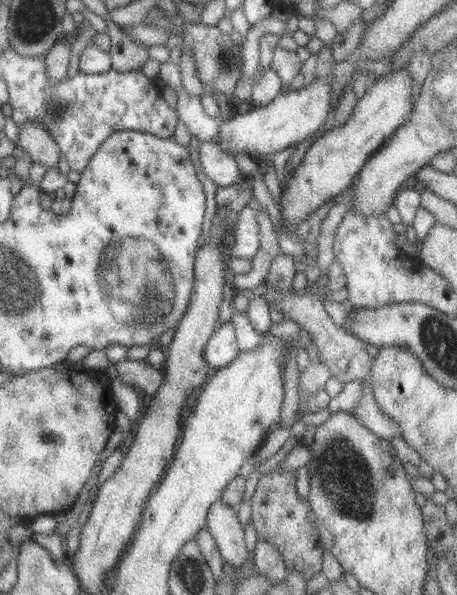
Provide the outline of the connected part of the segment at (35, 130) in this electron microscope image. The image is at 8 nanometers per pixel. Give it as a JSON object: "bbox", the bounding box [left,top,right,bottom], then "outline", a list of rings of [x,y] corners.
{"bbox":[16,122,60,169],"outline":[[[27,122],[17,128],[16,146],[21,148],[31,163],[41,163],[47,169],[56,168],[60,152],[48,131],[36,122]]]}

